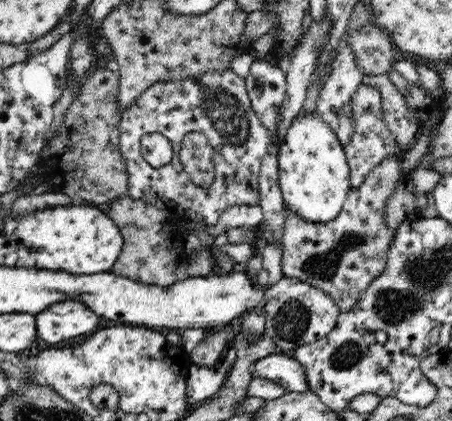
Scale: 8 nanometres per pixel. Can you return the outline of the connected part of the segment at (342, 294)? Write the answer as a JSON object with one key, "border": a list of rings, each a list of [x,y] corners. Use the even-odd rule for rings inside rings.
{"border":[[[400,153],[385,156],[383,161],[369,173],[359,188],[351,189],[346,196],[343,208],[336,219],[328,223],[309,223],[295,213],[287,210],[284,233],[282,236],[282,273],[285,277],[299,279],[303,283],[330,294],[341,313],[350,312],[363,296],[369,285],[385,270],[388,250],[394,241],[397,227],[386,224],[386,208],[389,197],[395,192],[401,180],[408,175],[402,167]]]}

